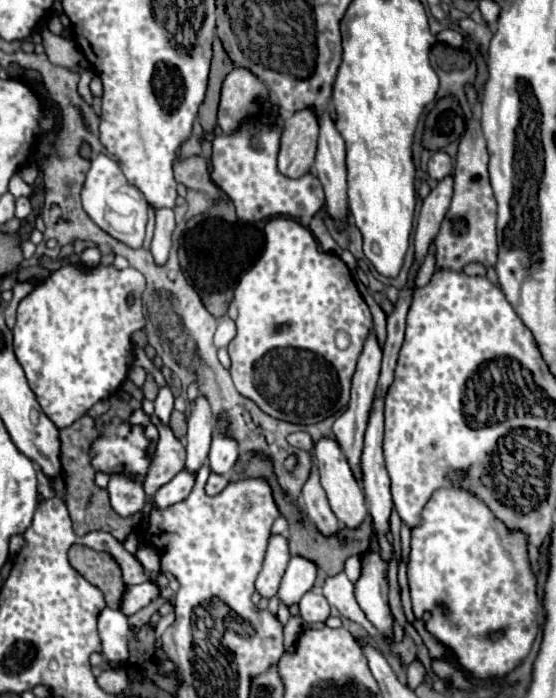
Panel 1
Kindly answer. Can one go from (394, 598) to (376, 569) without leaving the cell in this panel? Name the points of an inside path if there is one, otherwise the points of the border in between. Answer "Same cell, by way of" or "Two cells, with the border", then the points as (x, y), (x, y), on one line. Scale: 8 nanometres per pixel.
Two cells, with the border (388, 563), (388, 601), (392, 614), (396, 615), (396, 620)

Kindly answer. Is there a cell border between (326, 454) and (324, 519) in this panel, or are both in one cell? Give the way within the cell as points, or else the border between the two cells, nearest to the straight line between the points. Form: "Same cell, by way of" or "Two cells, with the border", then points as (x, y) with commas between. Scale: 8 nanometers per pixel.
Two cells, with the border (313, 458), (316, 459), (320, 483), (326, 492), (331, 510), (333, 510), (333, 514), (335, 514), (342, 527)

